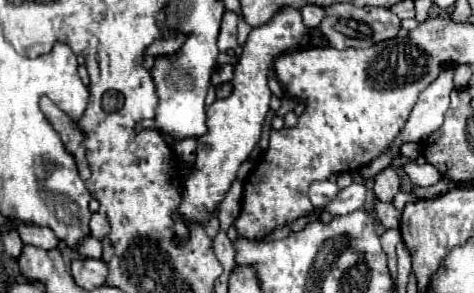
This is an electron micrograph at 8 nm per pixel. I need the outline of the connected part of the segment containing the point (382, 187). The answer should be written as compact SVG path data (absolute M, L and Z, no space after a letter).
M386 167L378 175L374 175L374 193L380 201L392 201L398 189L400 189L400 177L392 167Z

